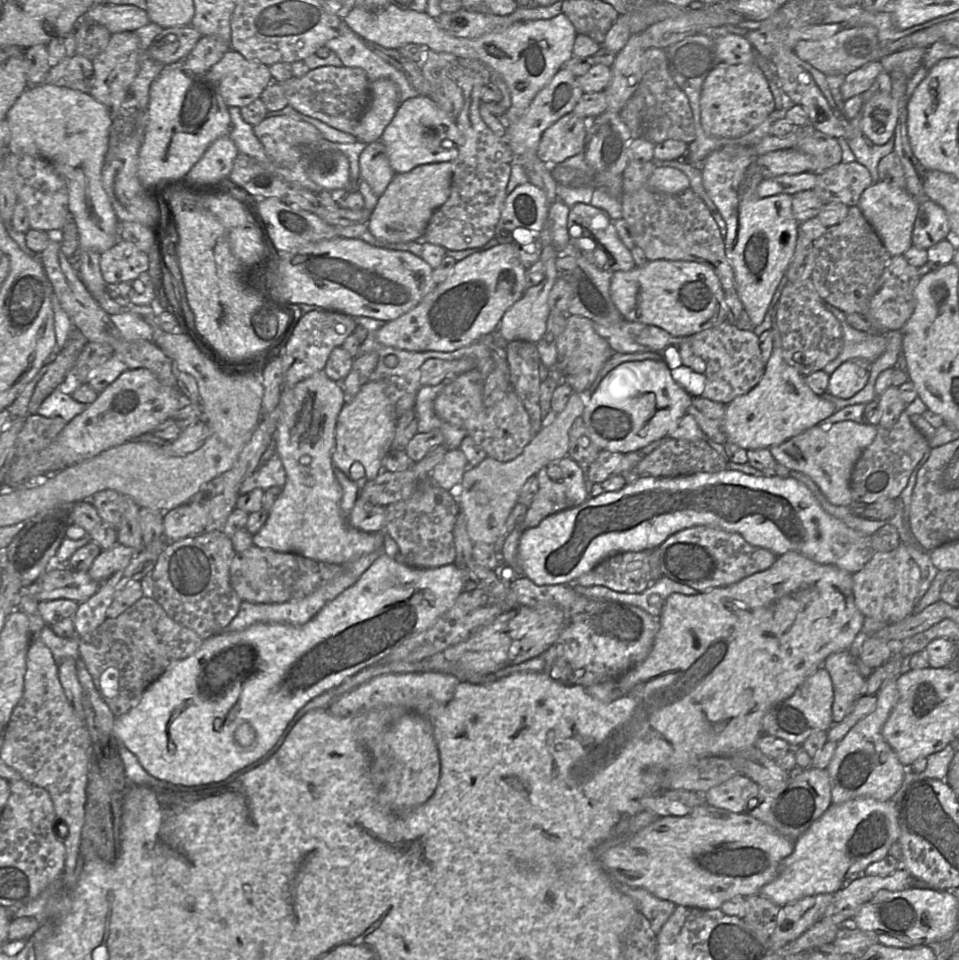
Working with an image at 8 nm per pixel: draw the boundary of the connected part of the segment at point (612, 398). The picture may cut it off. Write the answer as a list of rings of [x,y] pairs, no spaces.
[[[662,360],[628,362],[613,369],[586,401],[582,418],[587,436],[602,450],[628,453],[639,450],[668,434],[694,397],[671,376]]]

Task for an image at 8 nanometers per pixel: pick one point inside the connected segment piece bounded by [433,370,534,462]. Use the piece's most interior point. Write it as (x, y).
(503, 430)

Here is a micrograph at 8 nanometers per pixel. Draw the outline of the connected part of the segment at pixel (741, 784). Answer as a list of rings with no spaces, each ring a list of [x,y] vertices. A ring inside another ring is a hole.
[[[742,774],[702,793],[705,803],[734,813],[747,812],[758,801],[759,785]]]

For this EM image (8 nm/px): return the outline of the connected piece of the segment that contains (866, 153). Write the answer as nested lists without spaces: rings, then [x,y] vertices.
[[[862,108],[856,118],[849,119],[854,128],[854,137],[847,139],[848,145],[853,151],[856,162],[865,166],[870,172],[872,184],[880,181],[878,174],[878,164],[882,158],[894,151],[894,135],[884,145],[868,145],[866,138],[860,131],[860,120],[862,118]]]

